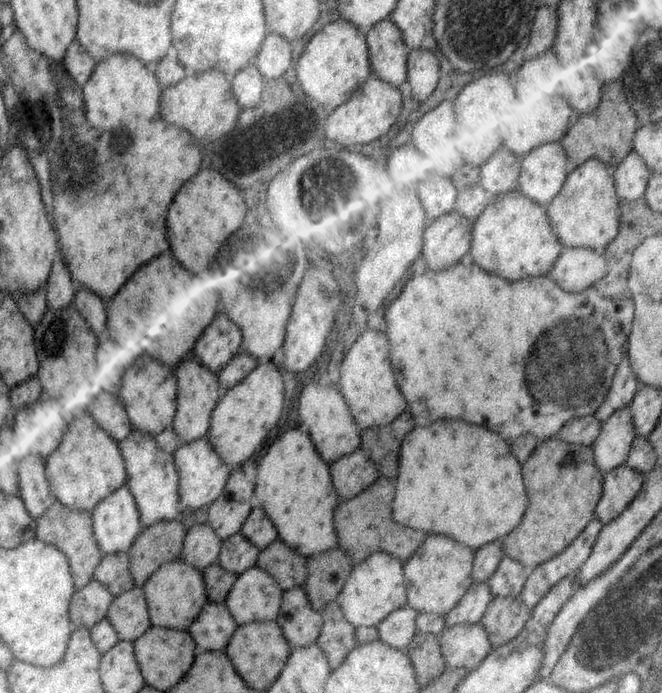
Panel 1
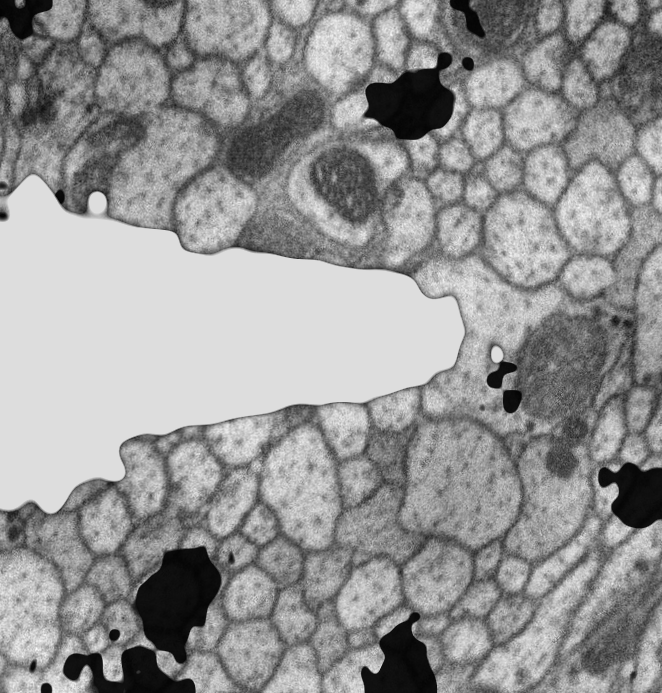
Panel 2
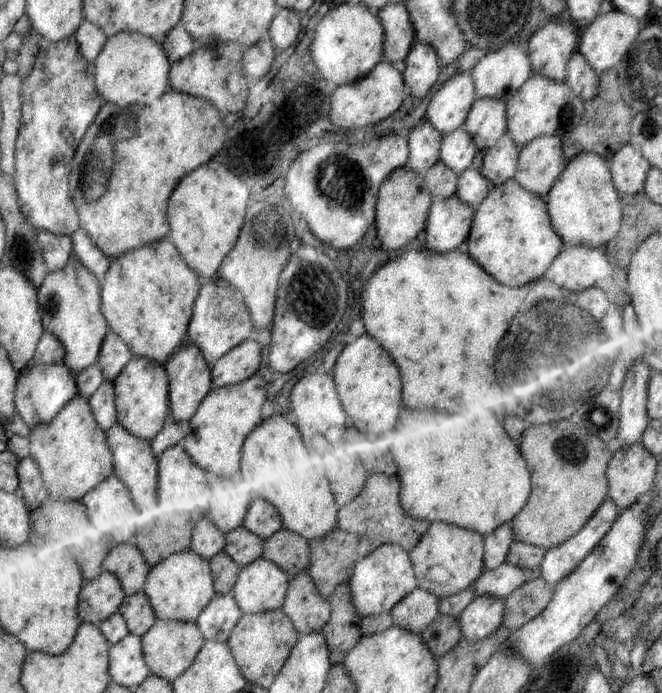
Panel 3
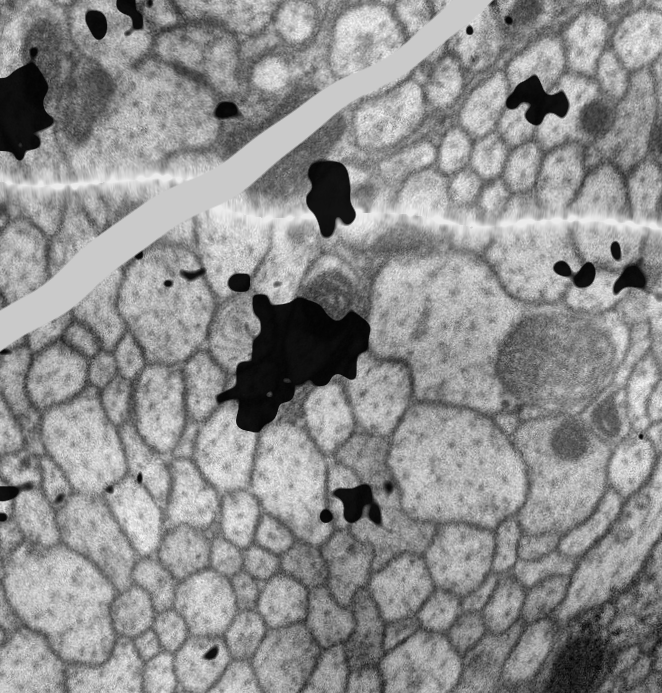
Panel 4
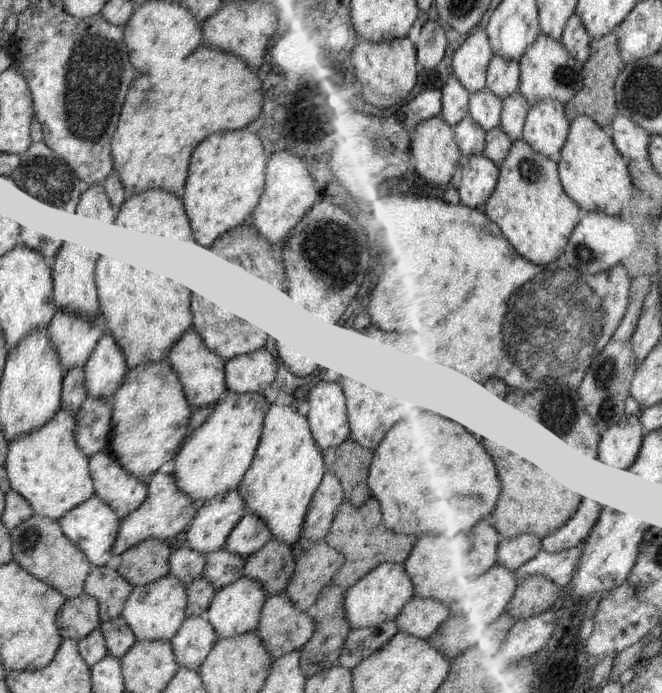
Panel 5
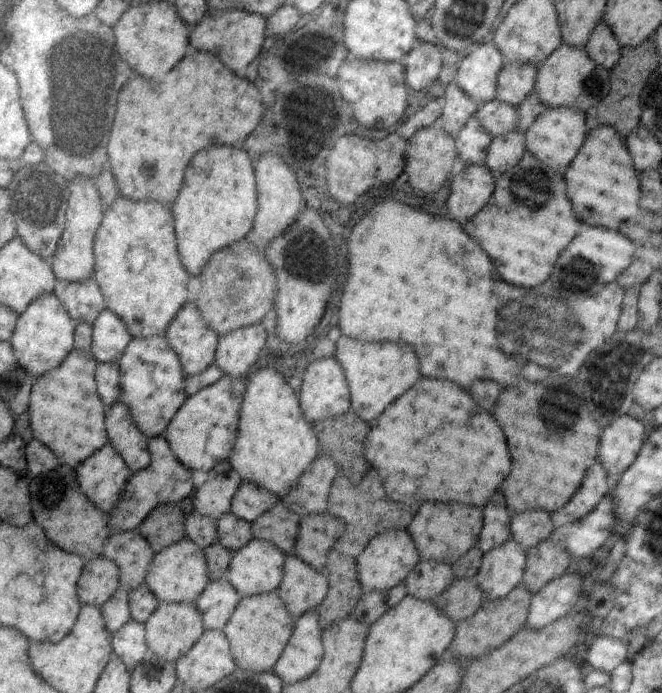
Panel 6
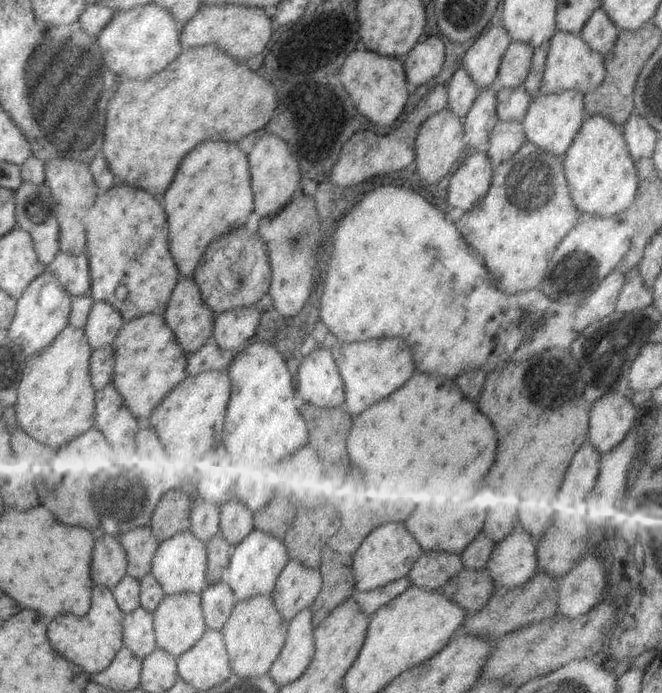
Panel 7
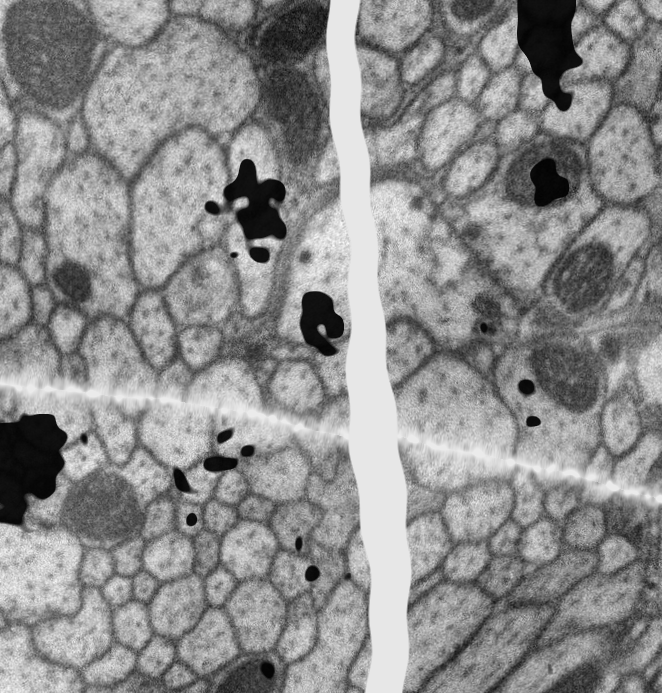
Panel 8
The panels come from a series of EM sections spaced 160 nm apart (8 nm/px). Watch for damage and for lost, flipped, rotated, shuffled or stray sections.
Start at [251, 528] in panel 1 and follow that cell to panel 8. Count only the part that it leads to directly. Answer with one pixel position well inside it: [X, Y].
[232, 486]

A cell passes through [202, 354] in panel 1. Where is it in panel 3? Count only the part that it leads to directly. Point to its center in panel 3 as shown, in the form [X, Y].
[220, 320]

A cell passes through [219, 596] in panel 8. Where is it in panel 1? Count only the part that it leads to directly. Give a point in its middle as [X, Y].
[213, 629]

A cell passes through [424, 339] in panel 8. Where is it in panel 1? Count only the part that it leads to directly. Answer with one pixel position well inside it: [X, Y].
[366, 380]

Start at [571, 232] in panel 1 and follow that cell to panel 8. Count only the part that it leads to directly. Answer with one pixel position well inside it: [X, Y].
[625, 165]

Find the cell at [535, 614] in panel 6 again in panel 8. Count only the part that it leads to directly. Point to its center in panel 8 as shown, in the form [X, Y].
[616, 551]

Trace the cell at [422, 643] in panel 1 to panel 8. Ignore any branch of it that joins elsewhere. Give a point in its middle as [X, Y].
[504, 573]

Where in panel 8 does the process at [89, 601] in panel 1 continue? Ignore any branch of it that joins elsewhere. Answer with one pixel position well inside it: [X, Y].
[98, 566]

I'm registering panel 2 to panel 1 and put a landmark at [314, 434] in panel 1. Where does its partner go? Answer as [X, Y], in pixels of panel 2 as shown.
[326, 438]

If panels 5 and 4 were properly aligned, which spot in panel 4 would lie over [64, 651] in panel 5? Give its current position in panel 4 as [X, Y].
[121, 642]

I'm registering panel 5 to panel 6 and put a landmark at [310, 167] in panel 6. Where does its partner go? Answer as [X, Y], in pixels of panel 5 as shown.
[331, 149]

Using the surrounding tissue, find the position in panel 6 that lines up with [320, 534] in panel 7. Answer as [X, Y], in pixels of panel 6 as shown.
[320, 532]

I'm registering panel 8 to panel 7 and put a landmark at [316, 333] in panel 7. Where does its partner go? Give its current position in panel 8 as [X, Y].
[289, 348]

